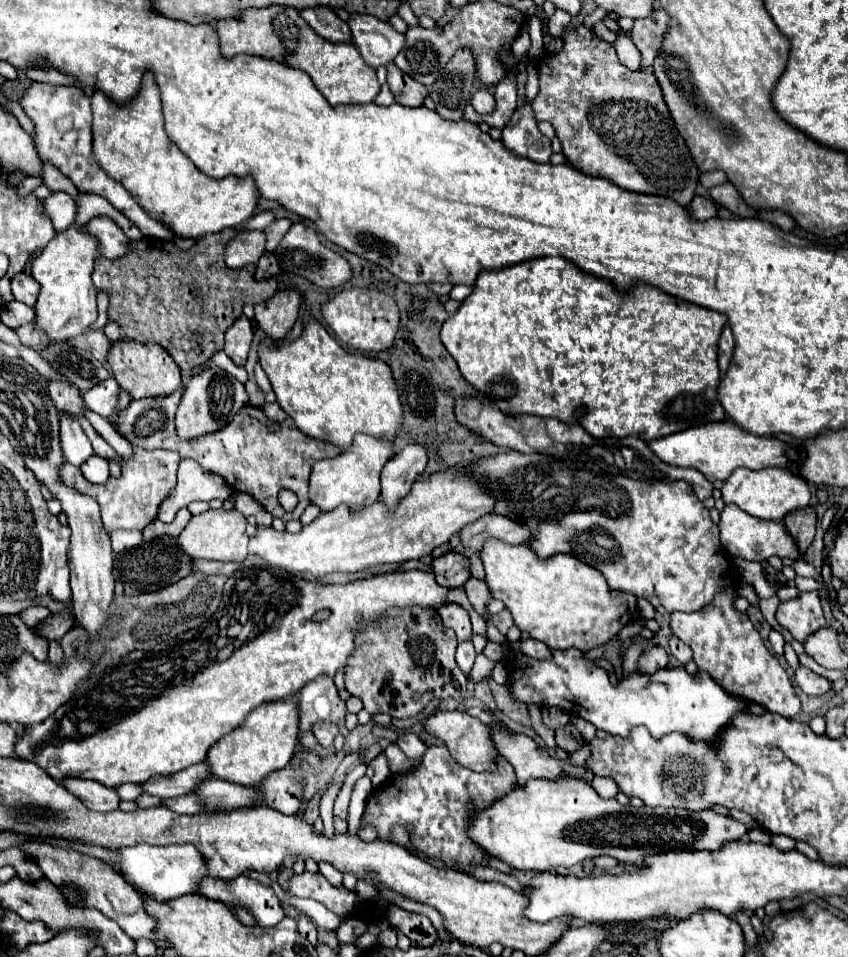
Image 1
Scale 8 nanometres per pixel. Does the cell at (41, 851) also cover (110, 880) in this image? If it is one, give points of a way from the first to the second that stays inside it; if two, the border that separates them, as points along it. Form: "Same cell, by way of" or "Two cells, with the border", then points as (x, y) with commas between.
Same cell, by way of (78, 862)

